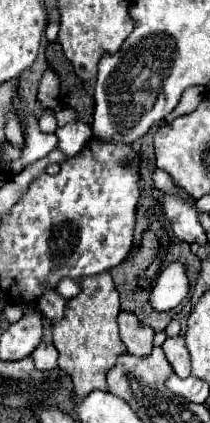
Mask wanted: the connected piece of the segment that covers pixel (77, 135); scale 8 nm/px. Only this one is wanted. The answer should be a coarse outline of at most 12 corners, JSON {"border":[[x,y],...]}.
{"border":[[80,122],[58,128],[58,148],[76,156],[92,138],[90,126]]}

